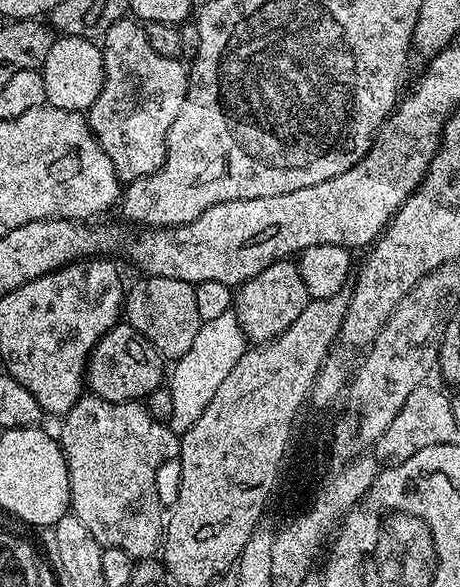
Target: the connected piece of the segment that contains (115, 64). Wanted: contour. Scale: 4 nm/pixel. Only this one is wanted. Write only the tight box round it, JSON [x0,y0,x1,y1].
[87,17,189,185]

